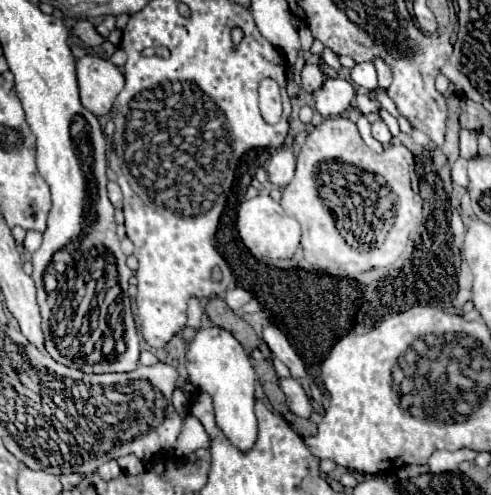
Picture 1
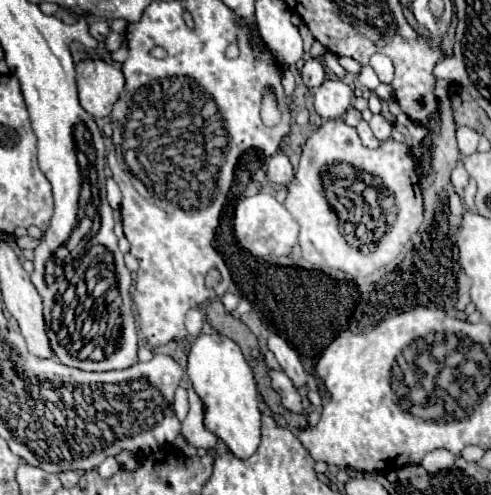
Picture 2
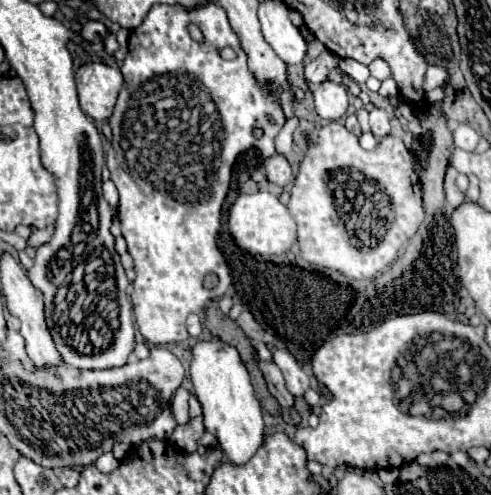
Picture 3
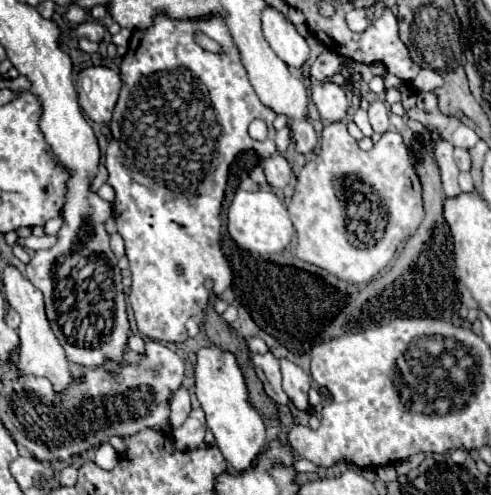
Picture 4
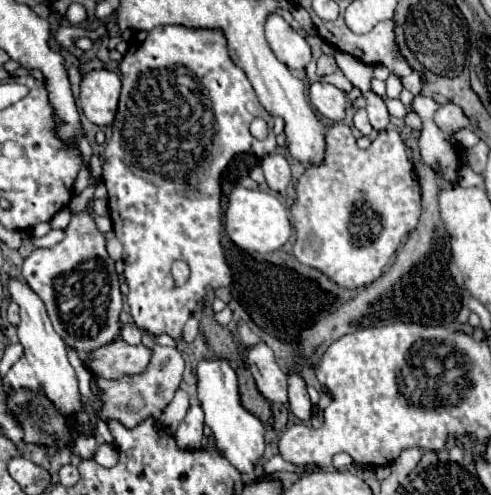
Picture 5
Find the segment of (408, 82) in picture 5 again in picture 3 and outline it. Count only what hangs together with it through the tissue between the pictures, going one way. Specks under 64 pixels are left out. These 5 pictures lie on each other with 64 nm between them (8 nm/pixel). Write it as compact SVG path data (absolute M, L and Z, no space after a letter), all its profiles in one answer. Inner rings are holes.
M432 66L428 72L426 72L426 90L434 90L436 86L442 86L442 82L448 80L448 68L446 66Z

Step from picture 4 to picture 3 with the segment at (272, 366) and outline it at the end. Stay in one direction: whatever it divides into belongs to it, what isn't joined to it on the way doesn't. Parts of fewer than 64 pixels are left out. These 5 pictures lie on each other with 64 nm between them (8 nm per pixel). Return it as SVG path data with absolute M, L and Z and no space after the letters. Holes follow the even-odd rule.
M260 362L260 370L262 370L264 378L266 378L268 390L278 398L278 402L282 406L294 406L294 396L288 392L280 368L274 362Z

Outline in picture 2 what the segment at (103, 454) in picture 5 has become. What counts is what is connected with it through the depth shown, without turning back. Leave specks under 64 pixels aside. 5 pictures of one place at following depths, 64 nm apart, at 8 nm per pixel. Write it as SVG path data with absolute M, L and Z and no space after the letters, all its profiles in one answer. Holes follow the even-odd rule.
M106 458L106 460L98 466L98 474L100 474L100 476L104 476L104 478L114 476L118 470L120 470L120 466L118 466L118 462L116 462L114 458Z

